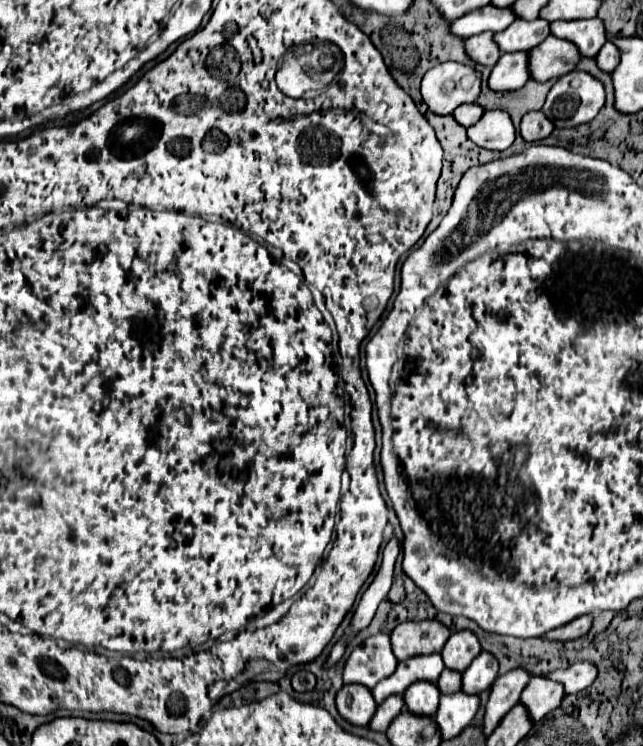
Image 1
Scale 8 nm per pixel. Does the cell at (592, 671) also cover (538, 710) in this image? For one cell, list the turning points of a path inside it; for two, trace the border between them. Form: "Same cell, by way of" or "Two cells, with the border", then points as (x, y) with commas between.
Two cells, with the border (547, 675), (548, 678), (551, 678), (556, 682), (561, 682), (564, 685), (565, 695)

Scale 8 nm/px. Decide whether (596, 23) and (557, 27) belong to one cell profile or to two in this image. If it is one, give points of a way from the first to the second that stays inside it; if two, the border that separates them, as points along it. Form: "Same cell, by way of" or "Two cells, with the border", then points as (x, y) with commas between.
Same cell, by way of (581, 36)

